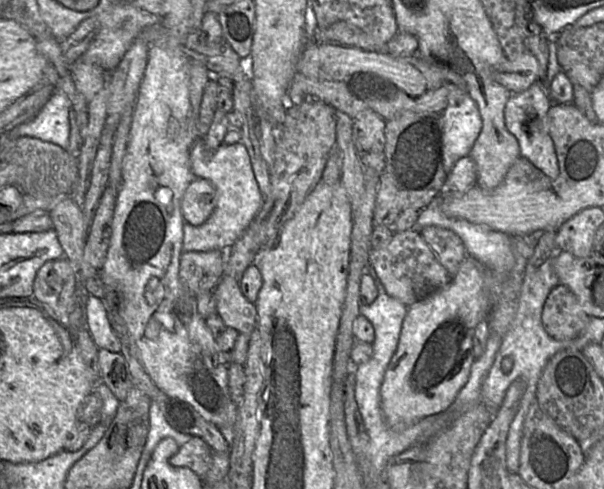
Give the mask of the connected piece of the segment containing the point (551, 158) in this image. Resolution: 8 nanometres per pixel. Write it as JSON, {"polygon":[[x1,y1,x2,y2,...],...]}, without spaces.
{"polygon":[[538,80,527,90,512,94,506,104,504,117,507,129,519,143,521,156,527,158,546,176,556,179,559,175,559,164,553,140,548,134,546,126,546,116,552,104,548,88]]}

